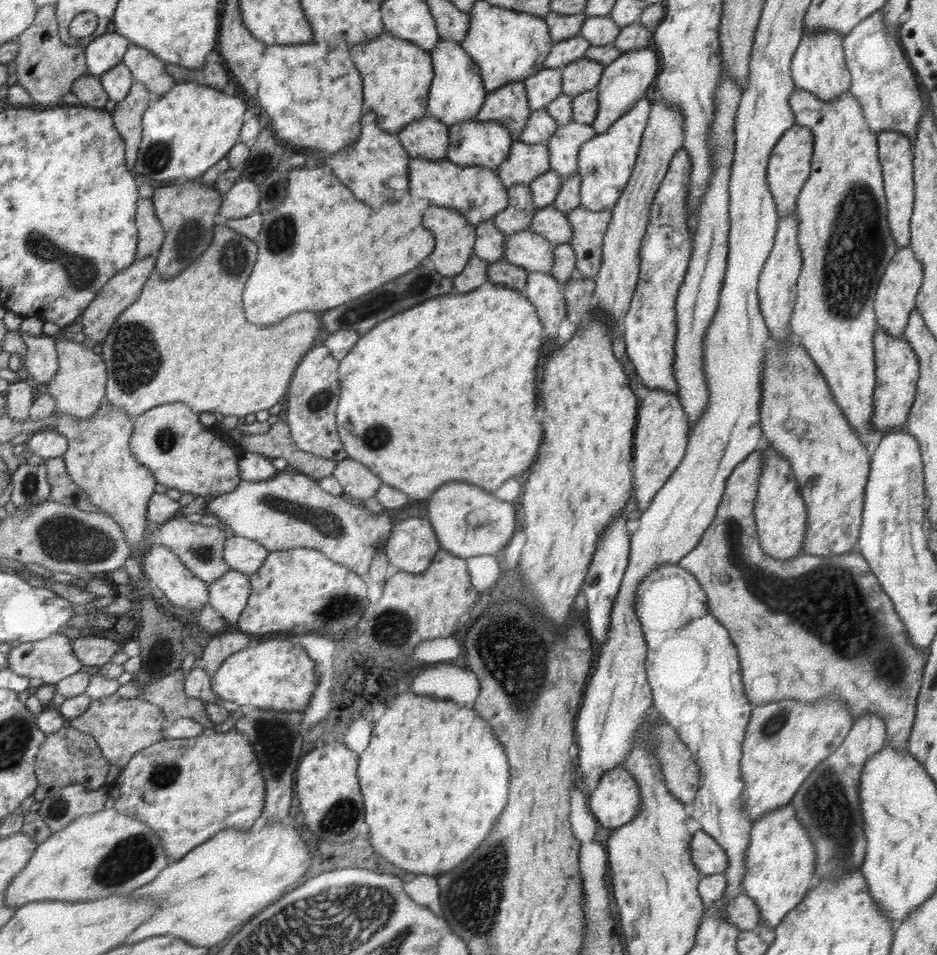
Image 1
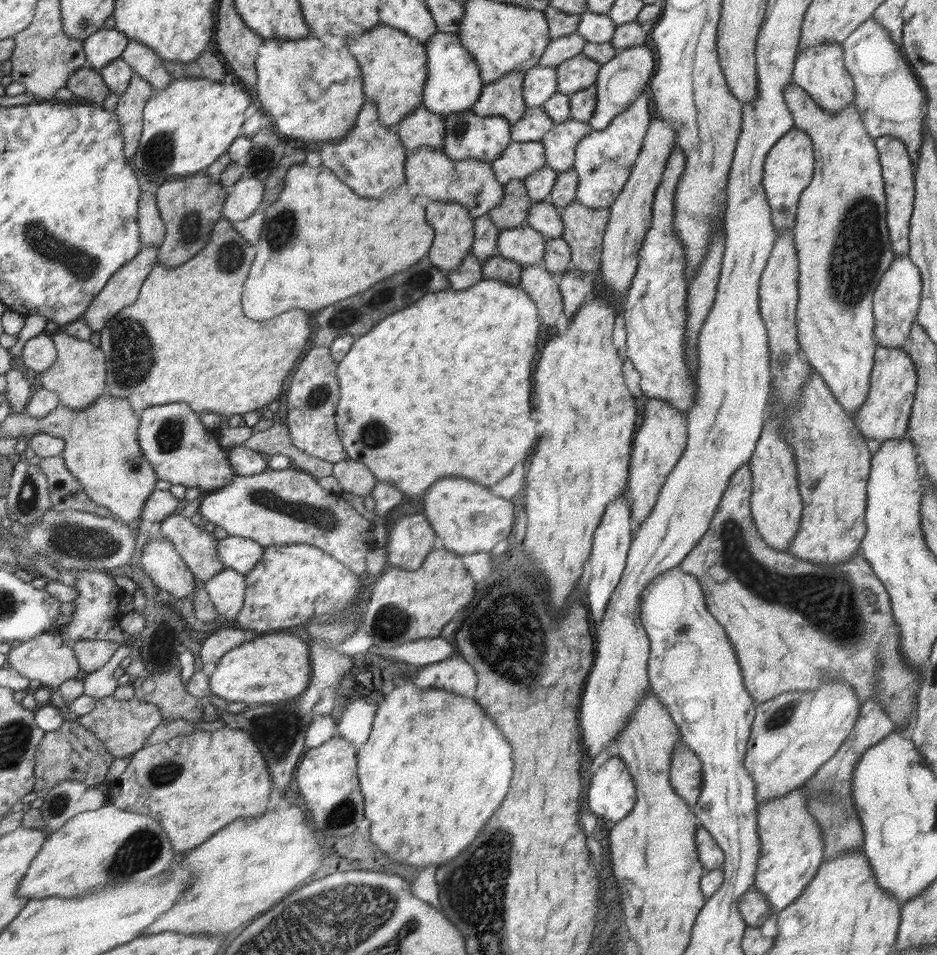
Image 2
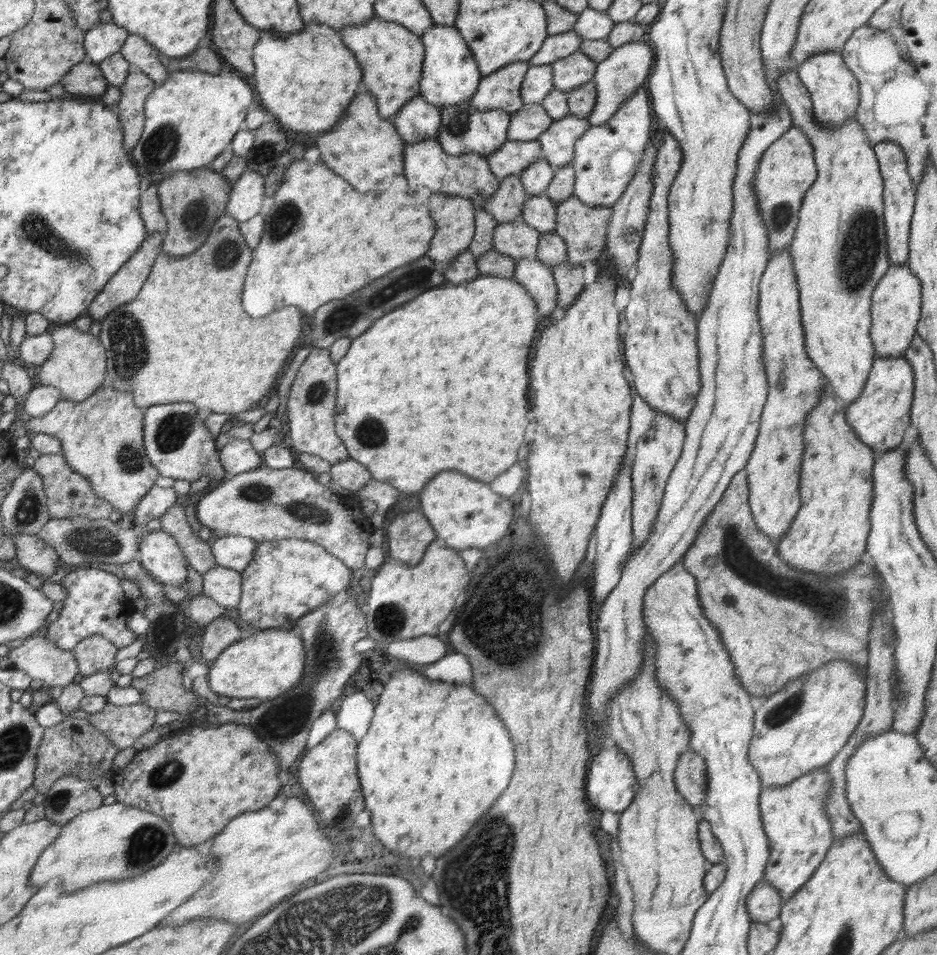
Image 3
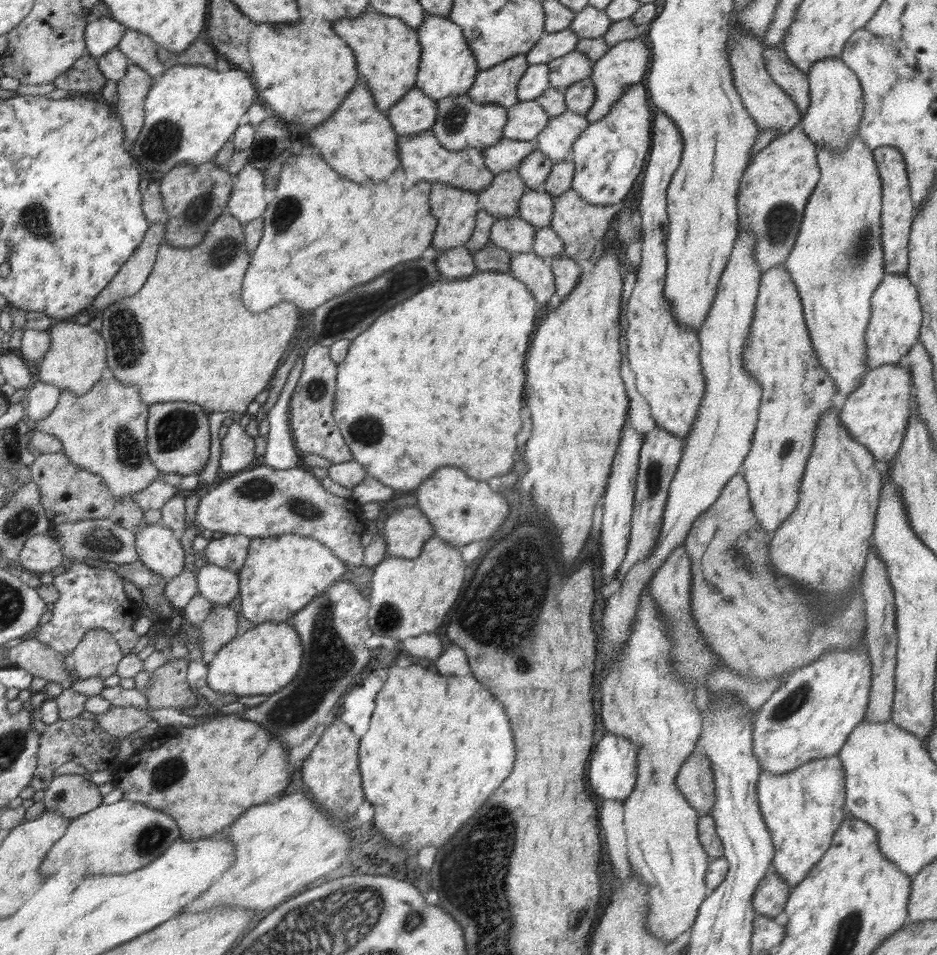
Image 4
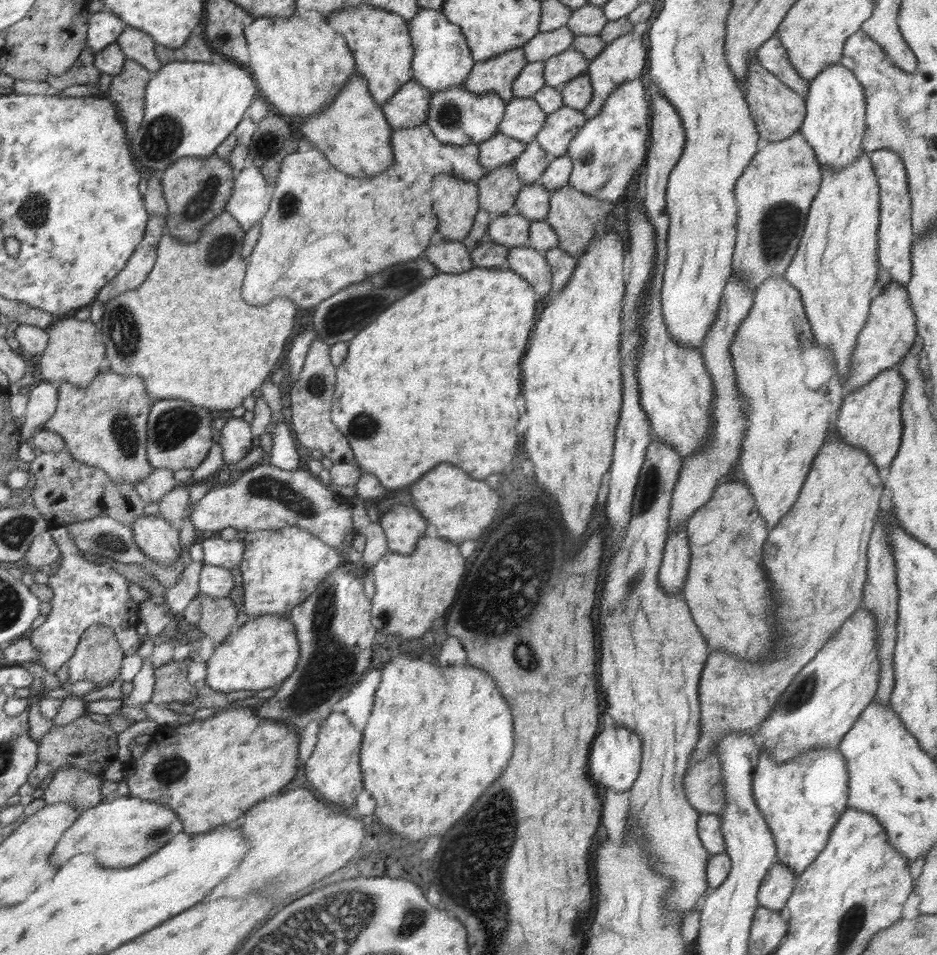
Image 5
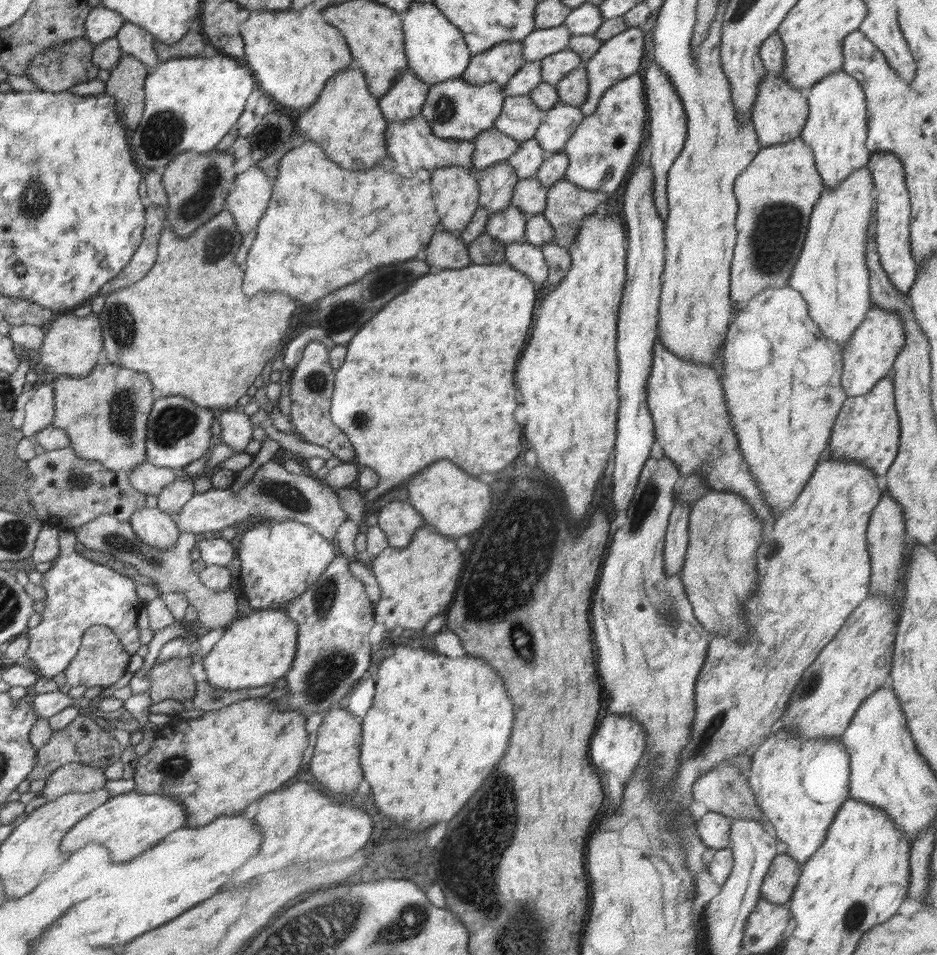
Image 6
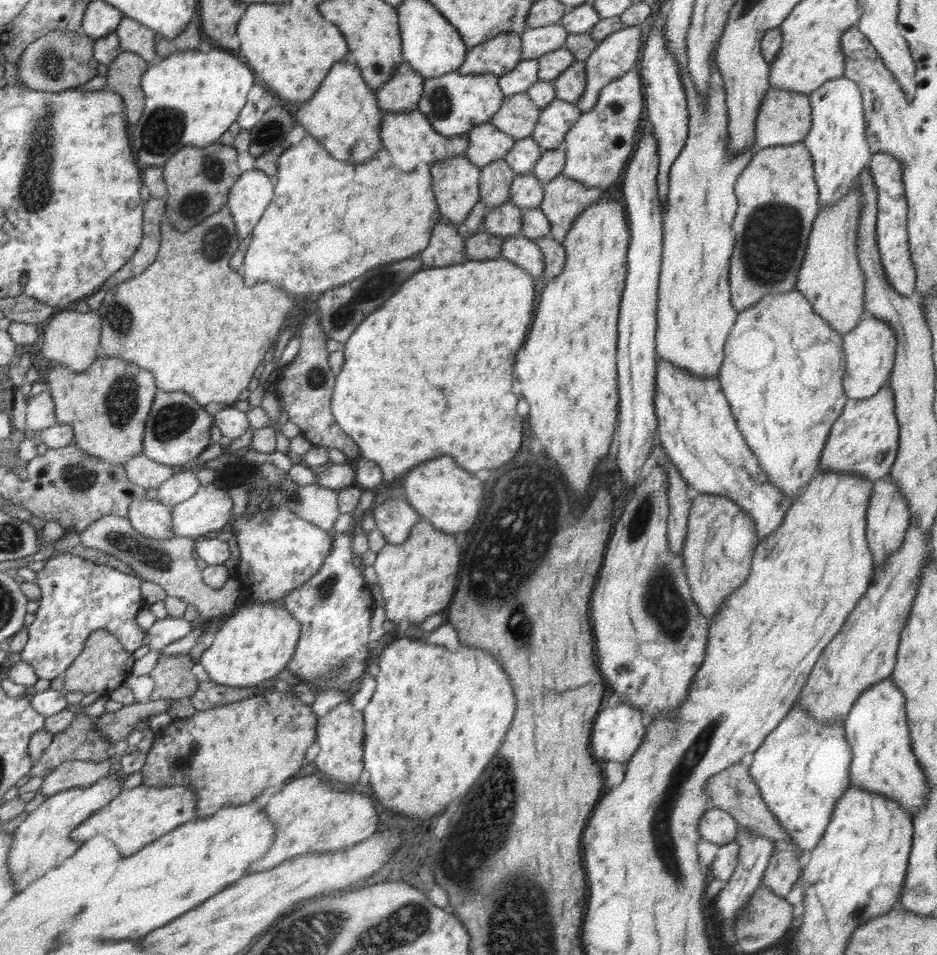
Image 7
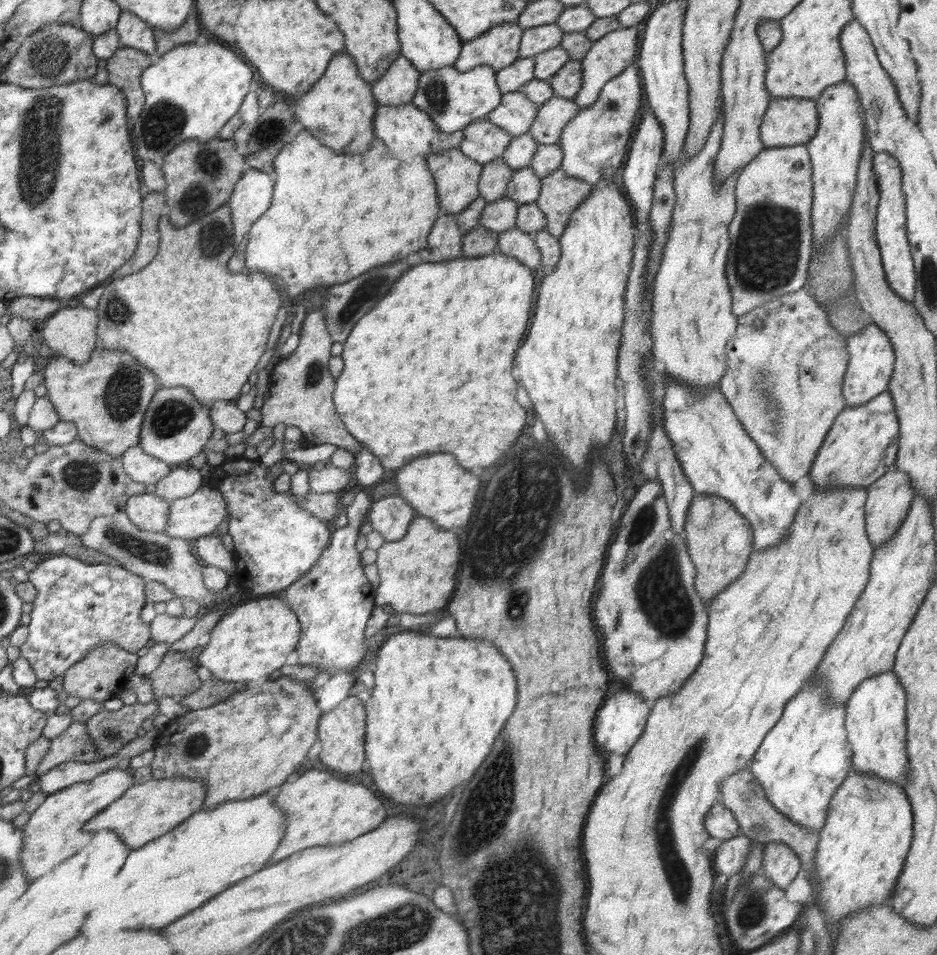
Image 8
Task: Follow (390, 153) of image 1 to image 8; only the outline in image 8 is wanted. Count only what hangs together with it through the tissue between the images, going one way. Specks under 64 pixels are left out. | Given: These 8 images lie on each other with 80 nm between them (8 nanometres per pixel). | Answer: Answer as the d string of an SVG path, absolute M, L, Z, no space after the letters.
M338 54L334 58L334 64L326 67L325 74L313 84L312 90L298 98L295 105L295 116L297 124L309 133L314 132L314 136L318 136L318 140L322 140L322 144L330 144L330 148L334 148L336 152L360 154L360 152L366 152L370 148L372 140L376 139L373 120L376 118L377 110L376 102L370 92L370 84L360 75L358 72L360 69L354 62L346 54Z

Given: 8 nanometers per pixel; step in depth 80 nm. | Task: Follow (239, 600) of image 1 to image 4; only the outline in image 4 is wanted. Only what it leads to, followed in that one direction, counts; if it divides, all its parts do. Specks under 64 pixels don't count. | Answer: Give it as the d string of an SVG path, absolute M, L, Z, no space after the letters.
M208 563L199 568L197 589L212 603L228 605L239 592L239 576L236 571Z

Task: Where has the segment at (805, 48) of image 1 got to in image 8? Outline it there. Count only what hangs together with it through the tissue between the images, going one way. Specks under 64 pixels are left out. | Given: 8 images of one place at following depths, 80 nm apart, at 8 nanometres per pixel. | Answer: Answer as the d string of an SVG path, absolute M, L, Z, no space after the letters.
M846 80L826 88L817 98L814 98L819 114L819 125L816 134L807 142L807 151L811 160L811 179L813 182L813 201L811 206L811 248L814 251L822 249L829 238L835 236L837 228L847 220L853 203L857 185L857 170L862 156L864 130L864 116L862 113L859 94L851 83Z

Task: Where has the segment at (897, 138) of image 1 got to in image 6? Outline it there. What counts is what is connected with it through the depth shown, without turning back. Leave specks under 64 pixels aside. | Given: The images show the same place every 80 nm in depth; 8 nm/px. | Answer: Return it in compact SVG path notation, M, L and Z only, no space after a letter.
M882 150L871 153L867 167L870 169L876 191L874 219L876 220L875 250L878 260L894 288L906 294L915 283L918 270L911 255L909 239L911 204L905 185L905 170L902 161L895 154Z

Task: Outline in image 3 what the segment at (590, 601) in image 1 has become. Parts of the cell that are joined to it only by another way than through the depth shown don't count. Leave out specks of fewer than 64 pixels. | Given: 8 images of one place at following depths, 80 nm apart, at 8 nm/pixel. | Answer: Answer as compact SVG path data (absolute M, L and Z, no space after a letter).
M627 453L625 467L622 467L622 480L618 480L618 488L610 493L610 500L606 501L606 512L602 512L602 524L598 524L596 531L596 557L594 558L594 575L592 576L591 591L594 602L600 606L613 588L620 582L622 571L633 551L633 453Z

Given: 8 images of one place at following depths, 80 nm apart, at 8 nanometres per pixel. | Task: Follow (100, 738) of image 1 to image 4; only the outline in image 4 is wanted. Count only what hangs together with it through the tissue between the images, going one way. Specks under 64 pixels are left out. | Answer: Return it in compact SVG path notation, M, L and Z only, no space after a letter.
M111 706L106 712L96 714L96 721L102 730L116 736L119 741L145 727L154 718L149 712L136 707Z

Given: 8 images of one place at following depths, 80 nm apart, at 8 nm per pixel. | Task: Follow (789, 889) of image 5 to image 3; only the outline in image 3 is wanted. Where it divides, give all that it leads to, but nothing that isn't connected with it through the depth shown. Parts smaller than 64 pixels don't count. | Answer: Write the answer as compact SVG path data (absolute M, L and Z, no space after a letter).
M762 880L746 897L746 908L754 923L768 923L774 920L780 914L782 905L783 900L778 896L777 890Z

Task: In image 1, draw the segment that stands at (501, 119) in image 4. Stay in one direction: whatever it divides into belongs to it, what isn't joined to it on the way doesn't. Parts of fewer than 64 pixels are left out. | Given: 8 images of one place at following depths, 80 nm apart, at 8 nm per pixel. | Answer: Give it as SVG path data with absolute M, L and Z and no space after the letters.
M476 118L448 126L449 145L448 160L454 164L467 167L488 167L494 173L509 158L512 150L512 133L505 125L494 121L482 122Z

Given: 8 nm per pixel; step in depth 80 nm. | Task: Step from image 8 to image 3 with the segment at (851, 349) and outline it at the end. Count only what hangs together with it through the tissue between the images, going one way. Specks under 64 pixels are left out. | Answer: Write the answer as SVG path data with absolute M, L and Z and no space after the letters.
M890 265L871 296L871 327L869 330L874 354L898 358L905 354L914 335L921 314L921 284L909 265Z

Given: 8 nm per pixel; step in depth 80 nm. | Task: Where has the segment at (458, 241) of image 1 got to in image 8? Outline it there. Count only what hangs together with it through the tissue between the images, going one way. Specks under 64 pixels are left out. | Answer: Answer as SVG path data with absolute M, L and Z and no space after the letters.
M454 147L429 154L430 172L437 180L437 192L446 214L456 216L478 198L478 178L484 170L478 161Z

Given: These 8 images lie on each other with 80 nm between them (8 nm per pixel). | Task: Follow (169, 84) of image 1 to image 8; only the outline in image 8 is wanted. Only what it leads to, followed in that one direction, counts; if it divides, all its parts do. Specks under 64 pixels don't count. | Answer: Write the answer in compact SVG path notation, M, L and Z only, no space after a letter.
M122 11L114 29L122 47L132 47L155 57L153 27L145 20L128 11Z

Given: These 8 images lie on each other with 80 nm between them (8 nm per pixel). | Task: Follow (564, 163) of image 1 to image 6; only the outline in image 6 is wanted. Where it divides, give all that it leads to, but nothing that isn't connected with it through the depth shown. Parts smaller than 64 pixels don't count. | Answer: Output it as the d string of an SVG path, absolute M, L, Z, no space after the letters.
M558 102L549 111L533 136L549 155L563 150L568 139L576 132L585 114L579 107Z

